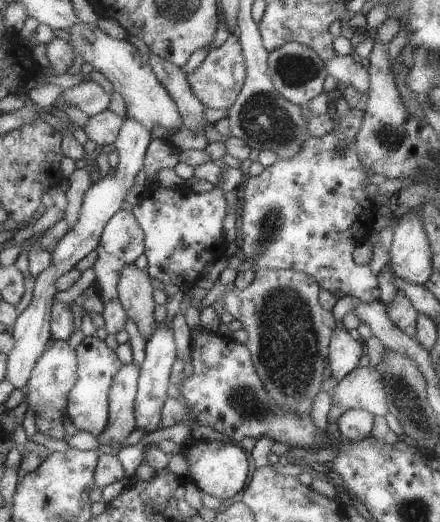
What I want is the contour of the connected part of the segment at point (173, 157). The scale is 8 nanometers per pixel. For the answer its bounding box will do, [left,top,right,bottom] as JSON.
[143,139,180,185]

